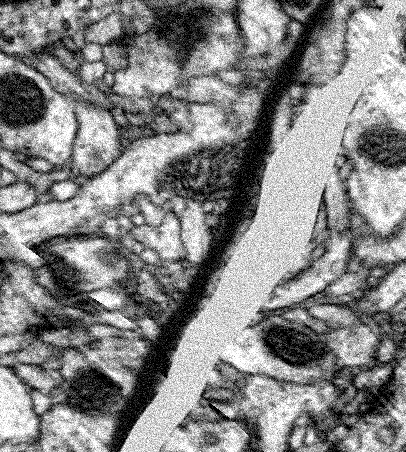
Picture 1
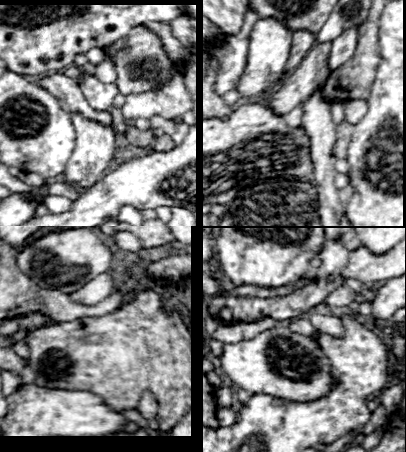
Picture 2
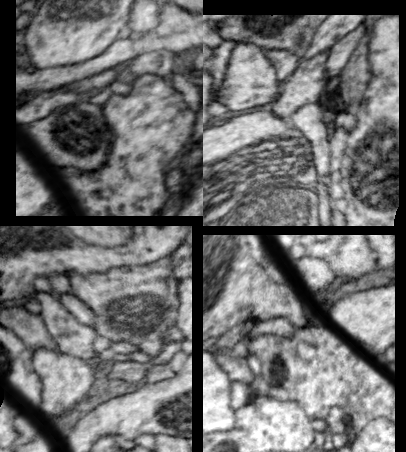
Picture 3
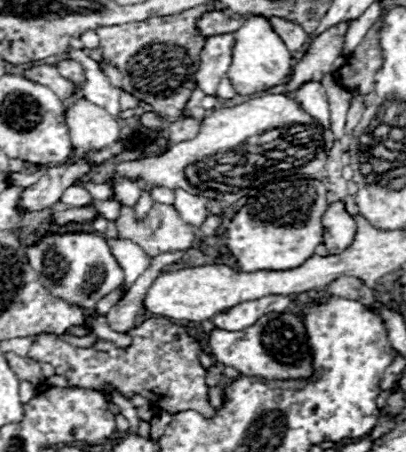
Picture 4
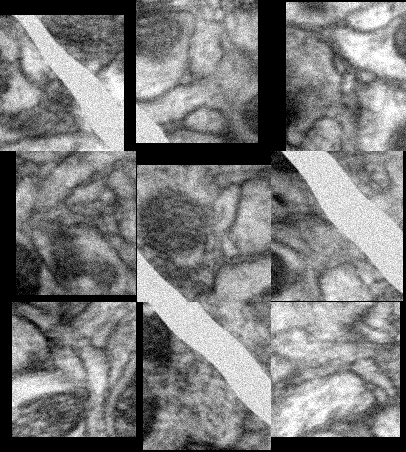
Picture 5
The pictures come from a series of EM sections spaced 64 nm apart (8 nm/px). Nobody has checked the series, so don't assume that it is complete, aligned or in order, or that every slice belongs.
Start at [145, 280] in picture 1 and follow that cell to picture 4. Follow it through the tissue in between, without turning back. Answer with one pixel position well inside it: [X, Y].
[163, 364]

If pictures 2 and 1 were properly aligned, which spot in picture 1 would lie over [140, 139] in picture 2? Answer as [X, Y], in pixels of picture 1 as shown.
[139, 118]

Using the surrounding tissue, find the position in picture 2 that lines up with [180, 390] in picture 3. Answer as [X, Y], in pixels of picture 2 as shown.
[183, 162]

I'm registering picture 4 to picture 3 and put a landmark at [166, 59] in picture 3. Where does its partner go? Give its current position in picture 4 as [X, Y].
[362, 283]

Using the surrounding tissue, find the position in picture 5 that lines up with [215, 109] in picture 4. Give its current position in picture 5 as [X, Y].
[224, 264]

